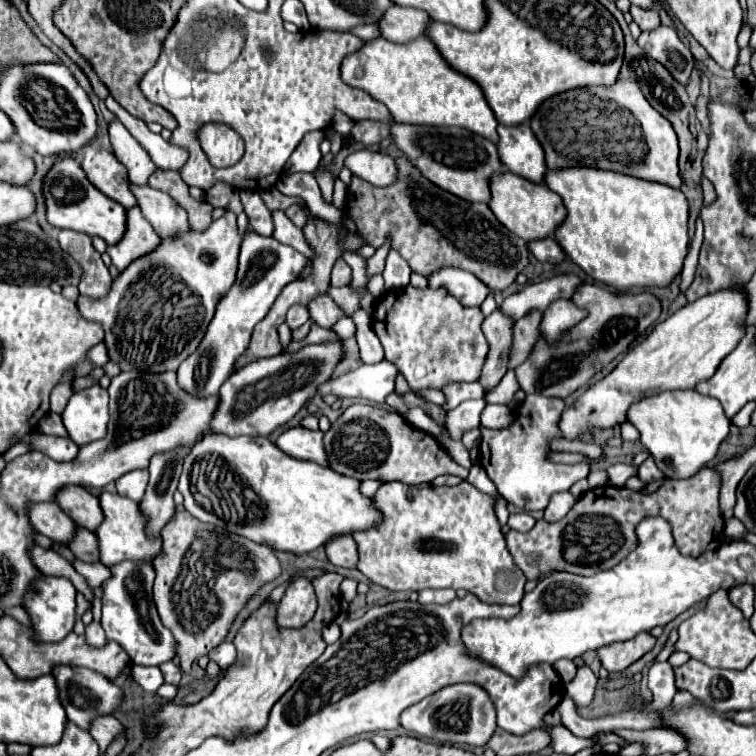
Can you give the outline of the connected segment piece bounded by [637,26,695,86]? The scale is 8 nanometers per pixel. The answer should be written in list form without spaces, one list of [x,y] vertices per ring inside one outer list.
[[[659,26],[657,30],[643,32],[637,42],[641,50],[655,58],[659,64],[663,64],[673,74],[673,78],[679,80],[679,84],[689,84],[695,62],[689,48],[679,40],[673,28]]]

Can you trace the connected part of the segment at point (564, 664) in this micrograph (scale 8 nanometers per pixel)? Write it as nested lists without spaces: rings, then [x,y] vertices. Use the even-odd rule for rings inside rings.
[[[557,660],[557,664],[553,664],[553,668],[559,672],[559,676],[561,676],[565,682],[573,680],[575,670],[577,670],[577,666],[573,664],[573,660]]]

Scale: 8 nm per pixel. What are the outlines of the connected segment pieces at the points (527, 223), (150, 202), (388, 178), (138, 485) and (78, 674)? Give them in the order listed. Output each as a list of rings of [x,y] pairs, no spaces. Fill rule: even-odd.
[[[511,172],[493,176],[489,180],[489,190],[491,190],[489,208],[493,210],[497,220],[525,242],[551,236],[567,216],[563,200],[555,192],[551,192],[545,184],[533,184]]]
[[[129,184],[129,188],[137,198],[137,206],[141,208],[143,216],[151,222],[159,236],[167,238],[189,230],[187,212],[169,194],[137,184]]]
[[[367,148],[353,152],[345,160],[345,168],[351,170],[353,176],[359,176],[361,180],[373,184],[373,186],[389,186],[393,180],[397,180],[397,166],[395,160],[381,152],[371,152]]]
[[[133,470],[123,474],[117,480],[117,492],[125,498],[131,498],[133,502],[139,502],[145,494],[147,488],[147,480],[149,480],[149,472],[147,470]]]
[[[57,666],[53,668],[53,678],[57,680],[57,688],[59,688],[59,696],[61,696],[61,704],[67,712],[67,718],[71,718],[77,726],[87,726],[103,714],[113,714],[119,704],[123,702],[123,692],[111,684],[111,680],[107,680],[105,676],[101,676],[99,672],[89,672],[85,668],[69,668],[69,666]]]

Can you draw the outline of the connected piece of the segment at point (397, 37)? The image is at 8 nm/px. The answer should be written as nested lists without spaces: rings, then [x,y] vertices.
[[[393,4],[391,8],[387,8],[383,12],[381,20],[377,20],[377,26],[385,40],[409,42],[409,40],[425,34],[429,20],[431,20],[429,14],[425,14],[423,10],[403,8],[403,6]]]

